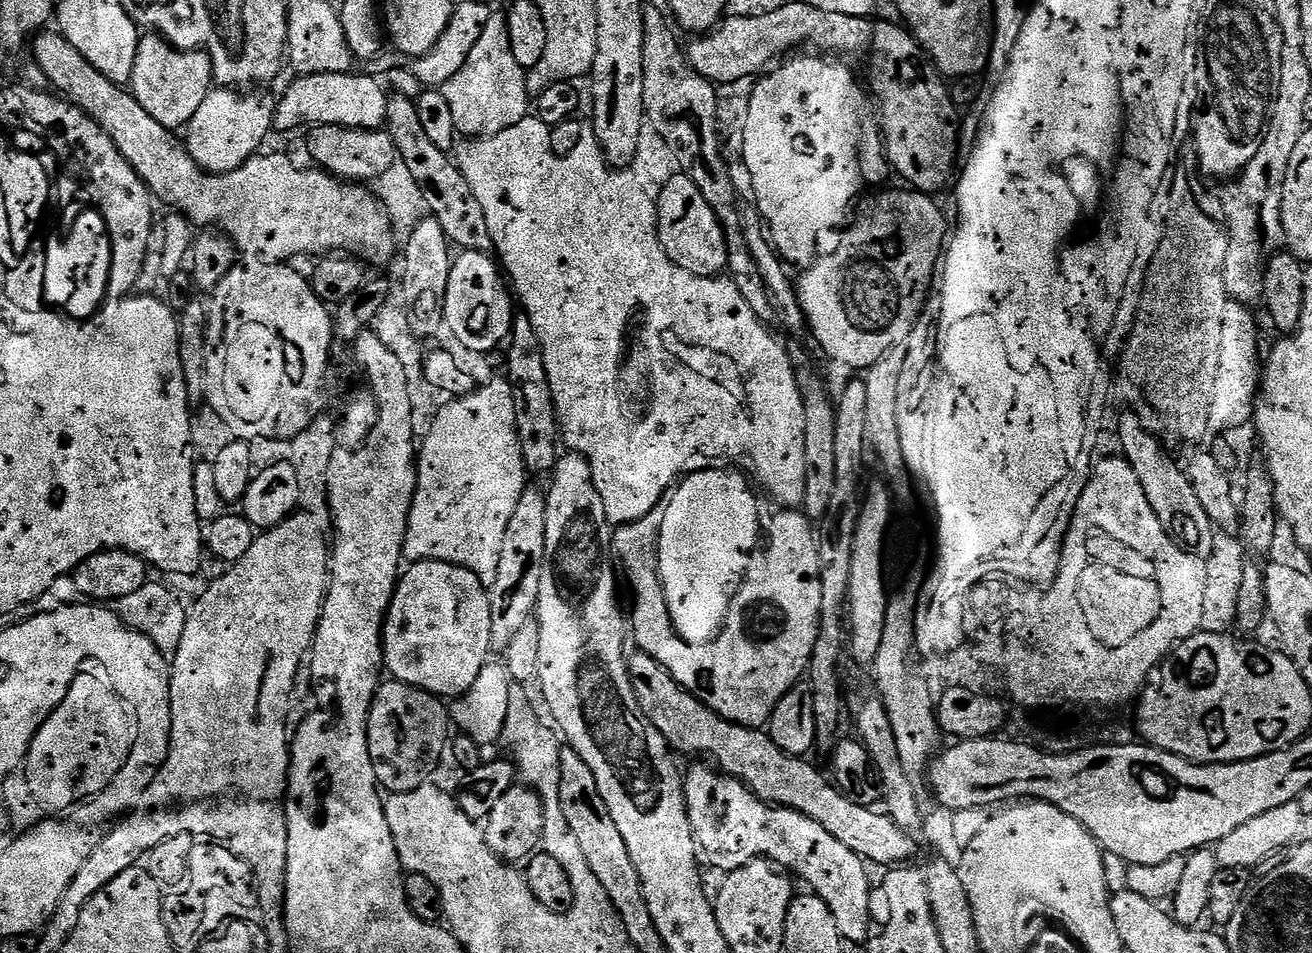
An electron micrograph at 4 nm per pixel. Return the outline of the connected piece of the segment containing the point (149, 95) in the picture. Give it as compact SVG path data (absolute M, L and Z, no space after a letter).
M145 35L138 46L130 91L163 128L187 129L198 110L208 104L208 91L214 87L212 62L200 51L180 51L159 35L149 35Z

